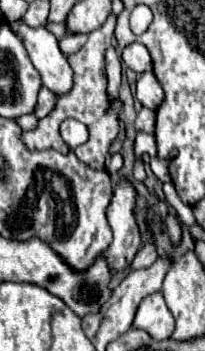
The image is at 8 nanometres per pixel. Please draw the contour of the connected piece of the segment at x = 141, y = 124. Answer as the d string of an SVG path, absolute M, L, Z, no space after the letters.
M142 107L142 111L136 117L136 131L154 133L154 127L156 127L156 113L152 109Z

